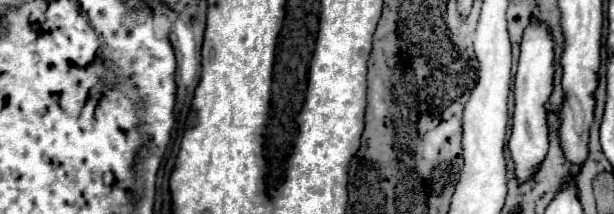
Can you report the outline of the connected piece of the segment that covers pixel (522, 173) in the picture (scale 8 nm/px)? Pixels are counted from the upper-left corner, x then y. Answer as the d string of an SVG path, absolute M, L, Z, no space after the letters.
M531 16L531 22L527 24L521 40L521 58L519 58L519 68L515 76L515 88L513 88L515 114L513 114L513 128L509 138L509 152L513 156L515 174L519 180L531 178L547 154L549 128L547 128L545 104L553 90L553 74L555 74L553 48L555 48L555 40L551 36L547 22L541 22L539 18Z

